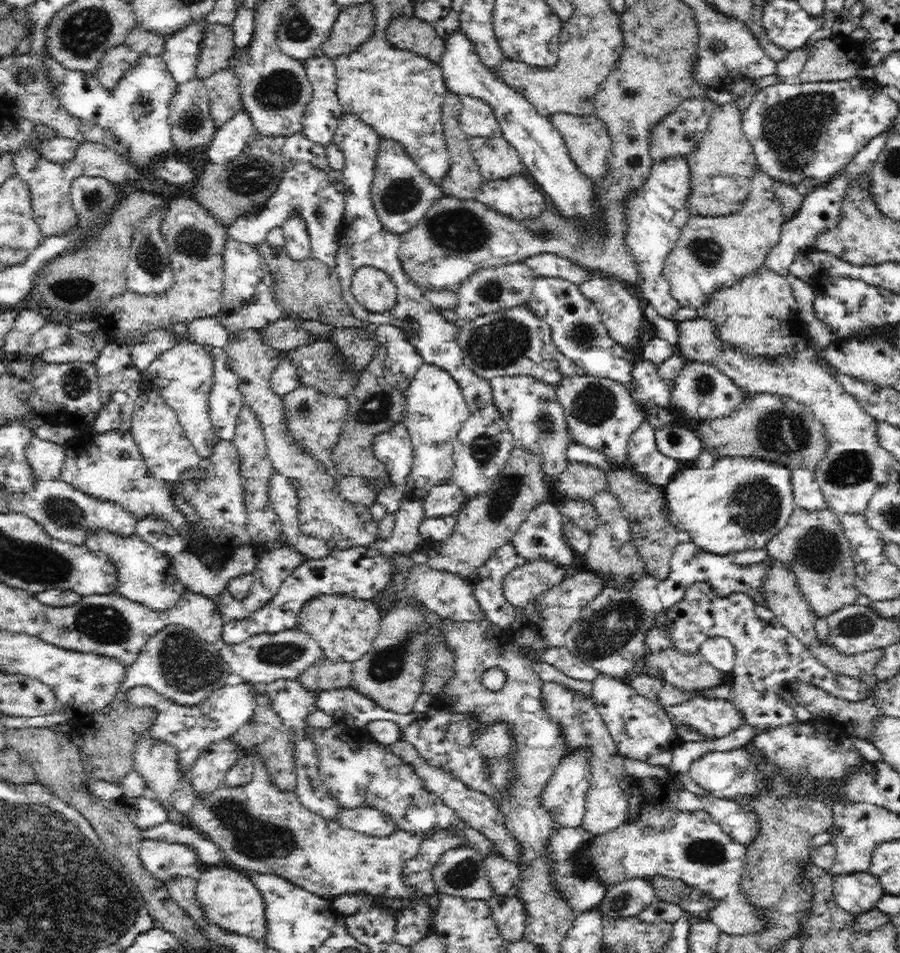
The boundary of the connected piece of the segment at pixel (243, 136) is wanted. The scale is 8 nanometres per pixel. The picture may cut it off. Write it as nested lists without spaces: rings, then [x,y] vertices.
[[[242,106],[234,113],[234,116],[218,127],[214,140],[208,148],[212,162],[224,163],[234,160],[243,148],[246,148],[248,139],[257,133],[254,126],[252,113]]]

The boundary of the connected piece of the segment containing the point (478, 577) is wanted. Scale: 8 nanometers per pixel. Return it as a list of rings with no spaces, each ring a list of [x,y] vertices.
[[[508,541],[468,580],[485,616],[502,628],[514,618],[514,606],[504,592],[504,580],[522,561],[516,543]]]

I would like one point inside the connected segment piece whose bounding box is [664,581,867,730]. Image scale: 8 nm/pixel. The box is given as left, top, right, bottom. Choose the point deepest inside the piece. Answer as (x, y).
(769, 653)

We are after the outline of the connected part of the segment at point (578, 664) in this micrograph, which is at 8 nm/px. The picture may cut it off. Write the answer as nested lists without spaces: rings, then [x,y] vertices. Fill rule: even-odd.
[[[564,646],[548,650],[548,653],[542,656],[542,661],[552,664],[560,672],[576,680],[593,681],[601,675],[599,670],[570,653]]]

